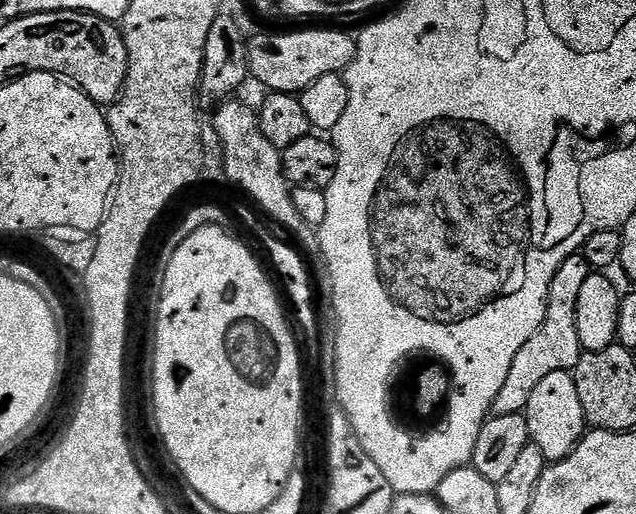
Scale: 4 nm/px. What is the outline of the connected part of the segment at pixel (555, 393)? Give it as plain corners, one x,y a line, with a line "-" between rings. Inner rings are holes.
562,370
545,376
537,388
533,388
533,396
529,396
529,404
525,411
529,428
530,445
541,448
548,463
559,462
580,440
588,429
585,408
581,408
581,399
577,396
577,384
574,373

